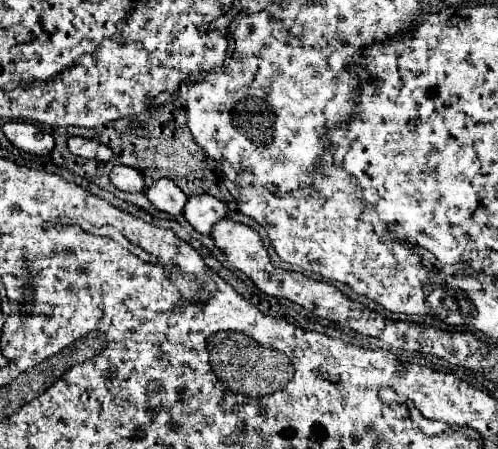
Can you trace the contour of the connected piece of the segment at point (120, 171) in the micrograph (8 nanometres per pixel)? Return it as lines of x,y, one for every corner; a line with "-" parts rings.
113,166
111,184
125,192
143,192
143,176
131,166

